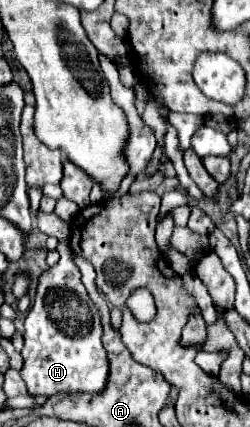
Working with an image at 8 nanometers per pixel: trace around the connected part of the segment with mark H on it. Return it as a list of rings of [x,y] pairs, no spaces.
[[[59,242],[57,246],[61,258],[55,266],[45,270],[39,276],[35,300],[27,312],[25,318],[25,346],[21,350],[23,356],[23,368],[21,378],[27,384],[29,394],[33,396],[55,396],[55,394],[99,394],[107,386],[107,374],[109,374],[109,360],[107,352],[103,348],[103,326],[99,322],[99,308],[91,302],[77,266],[71,260],[71,250],[65,242]]]

